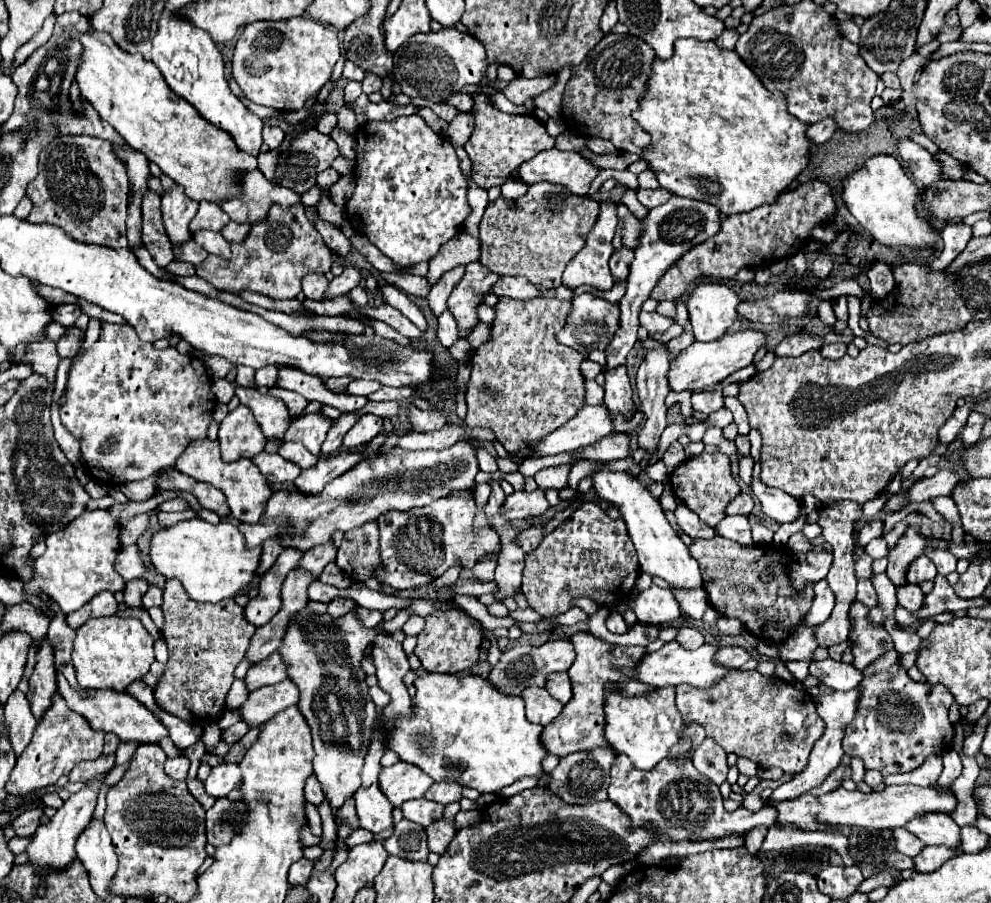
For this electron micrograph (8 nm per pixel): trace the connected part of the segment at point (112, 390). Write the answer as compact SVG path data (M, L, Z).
M104 323L100 339L86 349L70 369L66 403L60 409L60 419L78 439L90 475L106 485L122 485L126 481L146 479L172 465L190 441L206 439L214 407L216 397L212 393L212 377L198 357L180 355L176 347L158 351L152 343L140 341L134 327L128 323Z

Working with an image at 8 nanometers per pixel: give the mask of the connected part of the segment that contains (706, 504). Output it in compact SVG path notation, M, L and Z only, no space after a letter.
M700 453L686 459L668 475L668 483L674 497L688 505L704 523L712 527L722 521L722 517L726 517L726 505L740 493L740 487L730 471L730 459L722 453Z

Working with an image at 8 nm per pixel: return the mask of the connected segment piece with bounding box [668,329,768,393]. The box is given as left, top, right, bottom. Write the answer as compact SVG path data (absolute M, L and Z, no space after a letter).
M744 329L744 331L728 333L726 337L722 337L718 341L710 341L710 343L694 341L680 355L676 355L676 359L668 371L670 389L674 389L674 391L690 389L694 393L694 391L702 391L706 387L712 387L712 385L724 381L730 373L752 365L754 355L758 353L760 347L768 347L768 335L764 331L758 331L758 329Z

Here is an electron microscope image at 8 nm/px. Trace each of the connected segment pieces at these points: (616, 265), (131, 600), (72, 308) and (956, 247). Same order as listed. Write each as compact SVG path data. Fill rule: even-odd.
M622 245L620 249L616 249L612 253L612 257L610 257L610 269L612 269L612 275L614 275L616 281L628 277L628 267L630 267L632 259L634 259L634 251L630 251L626 245Z
M132 579L132 581L128 581L126 589L124 589L124 601L126 601L126 605L130 605L130 607L142 607L140 599L146 593L146 589L148 589L148 583L144 579Z
M64 303L64 305L58 305L58 307L52 311L52 319L56 319L56 321L62 323L62 325L72 327L72 325L76 323L76 317L80 317L80 313L82 313L82 307L80 307L80 305Z
M954 223L946 225L942 229L942 251L936 255L932 263L928 263L928 269L938 273L944 271L968 245L972 239L972 227L966 223Z

